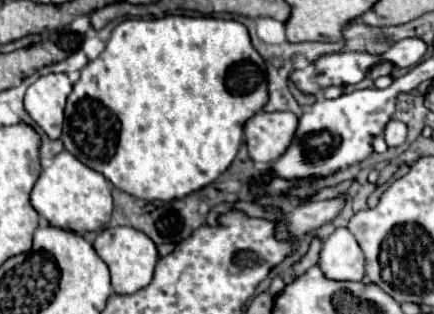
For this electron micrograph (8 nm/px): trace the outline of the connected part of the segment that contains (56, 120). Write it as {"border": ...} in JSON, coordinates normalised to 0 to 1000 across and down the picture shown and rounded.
{"border":[[[147,232],[101,239],[60,290],[55,347],[115,443],[138,443],[147,392],[147,328],[161,290],[166,258]]]}

